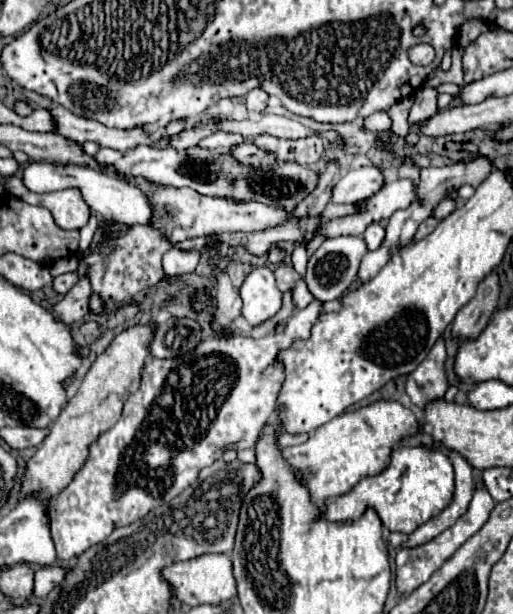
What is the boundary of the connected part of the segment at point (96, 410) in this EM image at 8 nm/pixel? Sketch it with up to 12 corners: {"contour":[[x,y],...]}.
{"contour":[[153,326],[115,336],[27,462],[23,492],[63,490],[139,388]]}

